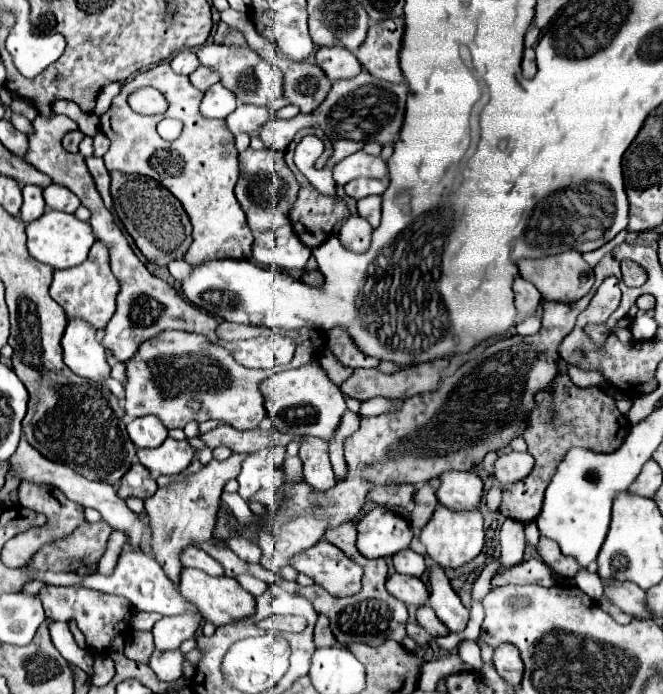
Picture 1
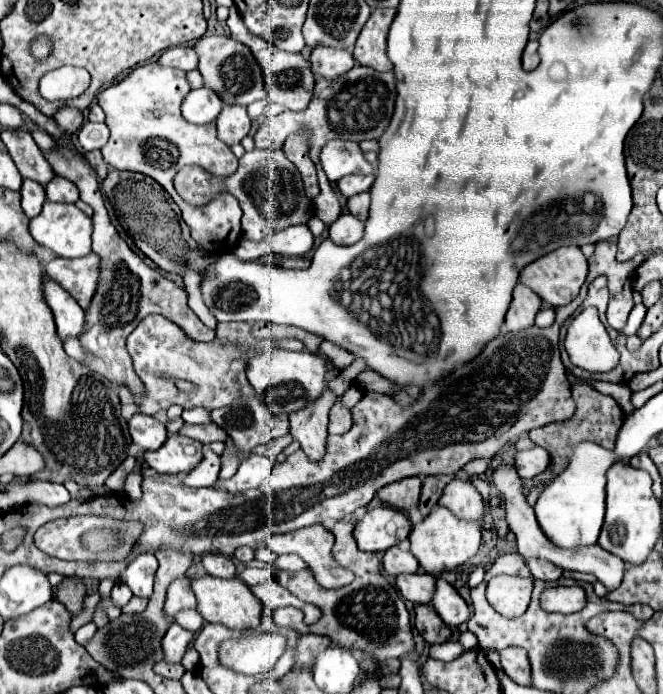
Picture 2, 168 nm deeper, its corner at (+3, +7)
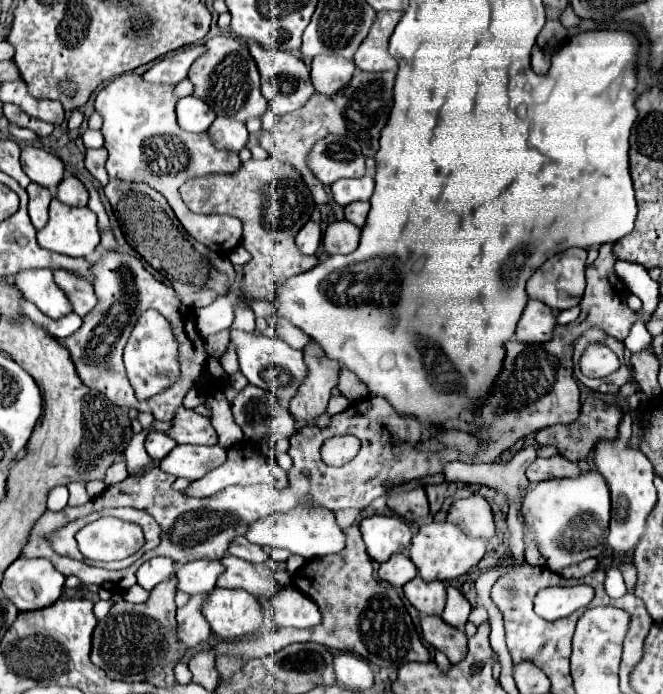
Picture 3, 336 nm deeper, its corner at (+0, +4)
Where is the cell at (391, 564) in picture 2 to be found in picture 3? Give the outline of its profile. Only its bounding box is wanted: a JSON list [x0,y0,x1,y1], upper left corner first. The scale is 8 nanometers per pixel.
[378,554,418,586]

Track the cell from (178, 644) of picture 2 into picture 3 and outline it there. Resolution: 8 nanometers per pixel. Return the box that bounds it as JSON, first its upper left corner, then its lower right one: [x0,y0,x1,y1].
[178,594,210,648]

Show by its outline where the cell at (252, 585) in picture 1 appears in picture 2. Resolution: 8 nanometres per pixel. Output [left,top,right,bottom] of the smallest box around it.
[239,569,271,587]

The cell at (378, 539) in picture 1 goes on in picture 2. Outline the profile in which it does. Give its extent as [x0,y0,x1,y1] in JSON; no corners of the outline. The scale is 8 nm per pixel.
[355,507,411,551]

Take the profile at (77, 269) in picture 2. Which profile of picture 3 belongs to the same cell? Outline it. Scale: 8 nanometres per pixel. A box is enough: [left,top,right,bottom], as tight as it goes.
[54,270,96,316]

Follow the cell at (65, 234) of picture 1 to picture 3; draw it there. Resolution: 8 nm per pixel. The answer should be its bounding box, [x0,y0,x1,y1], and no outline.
[38,198,100,256]

